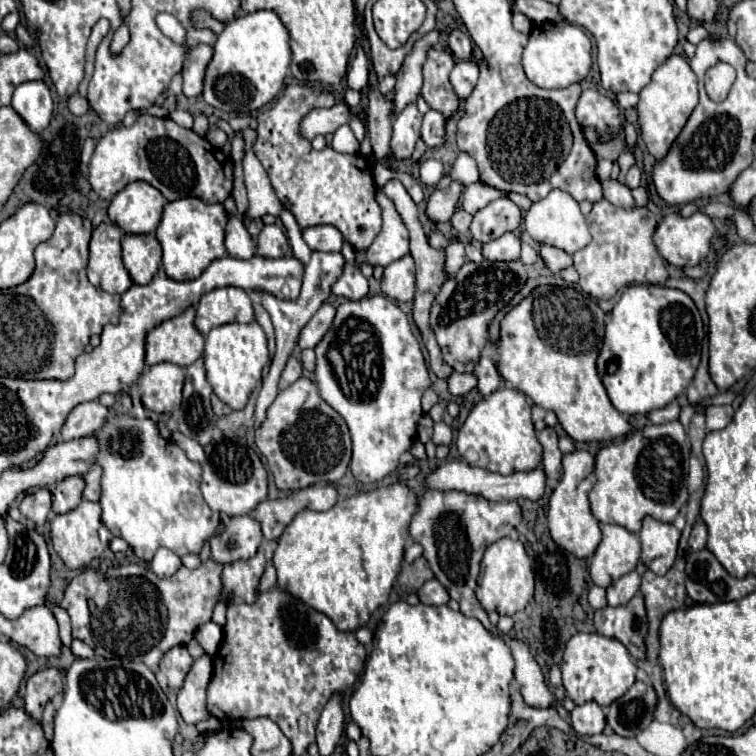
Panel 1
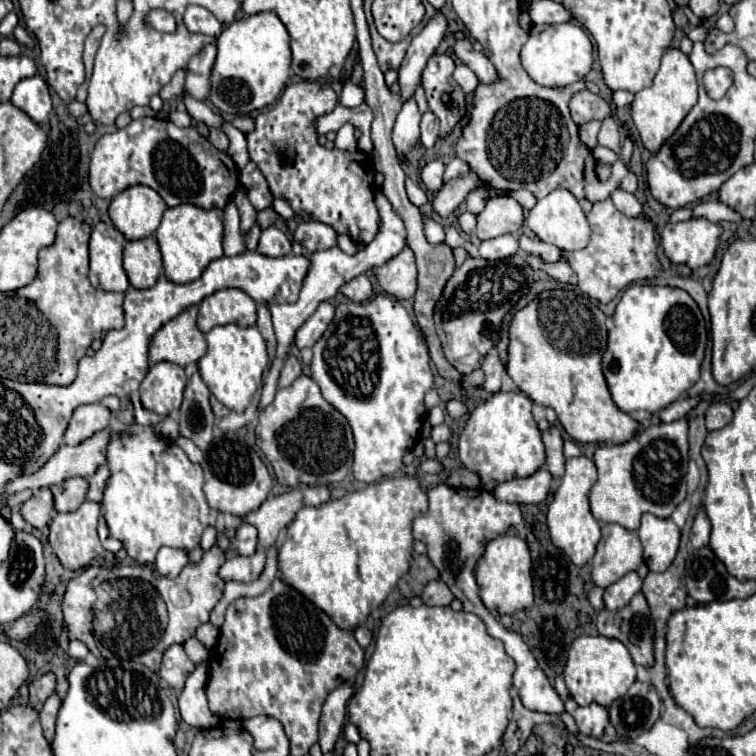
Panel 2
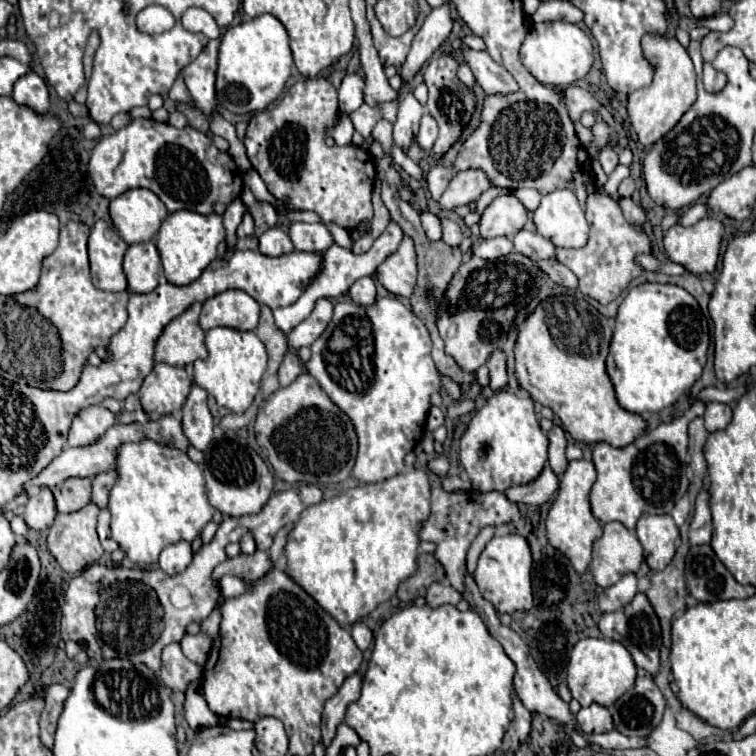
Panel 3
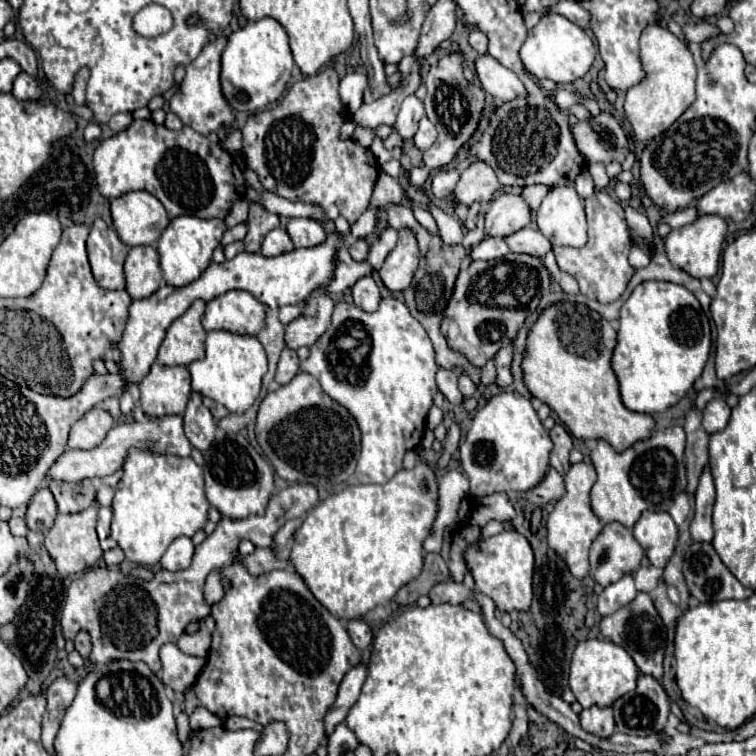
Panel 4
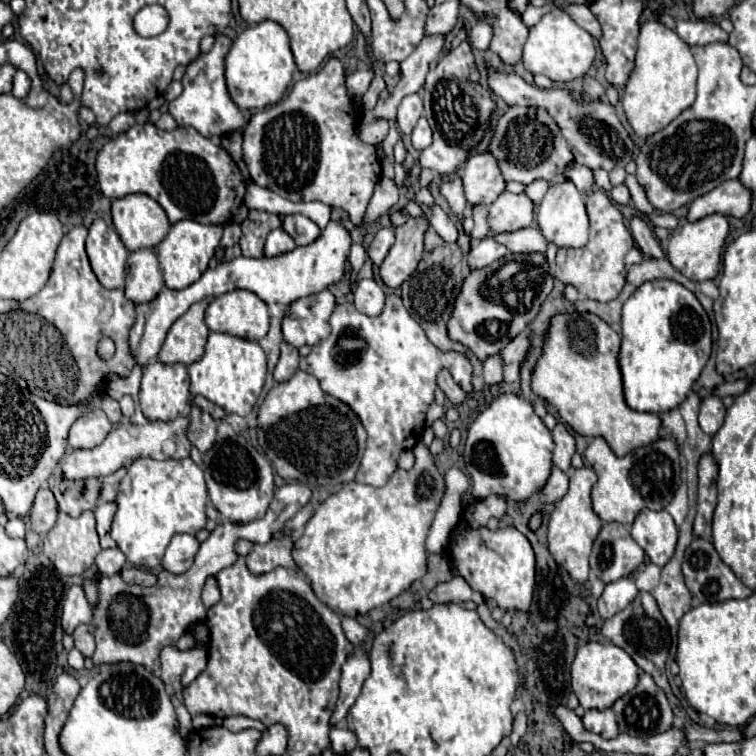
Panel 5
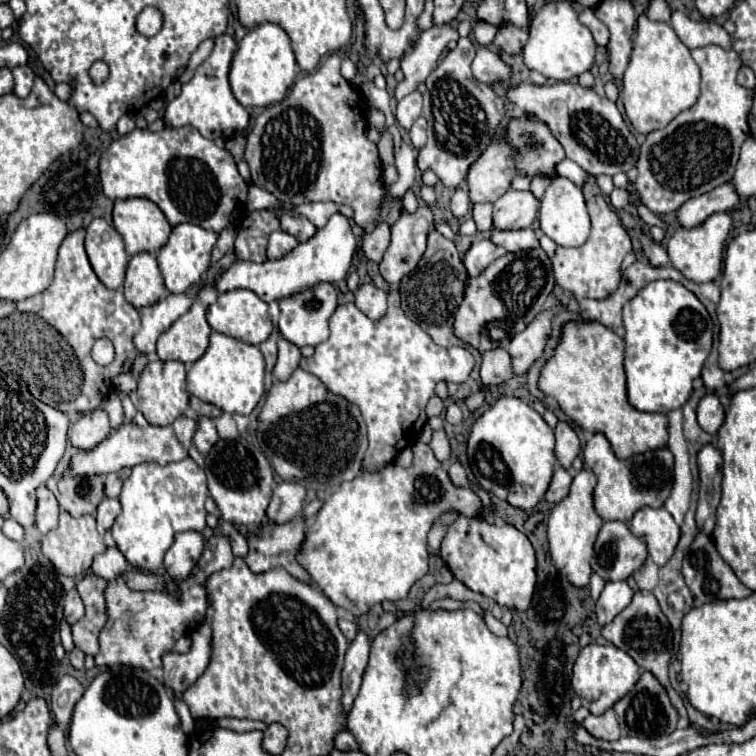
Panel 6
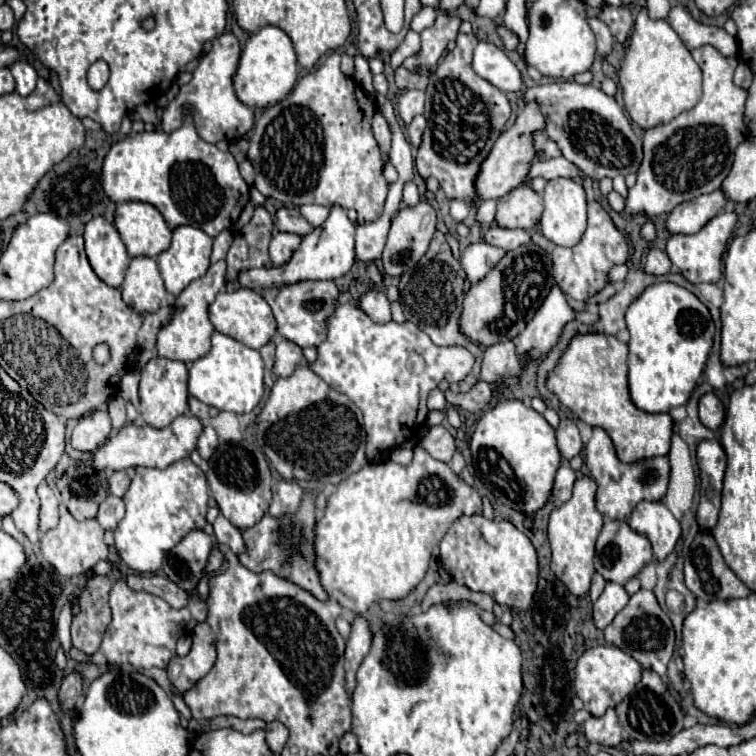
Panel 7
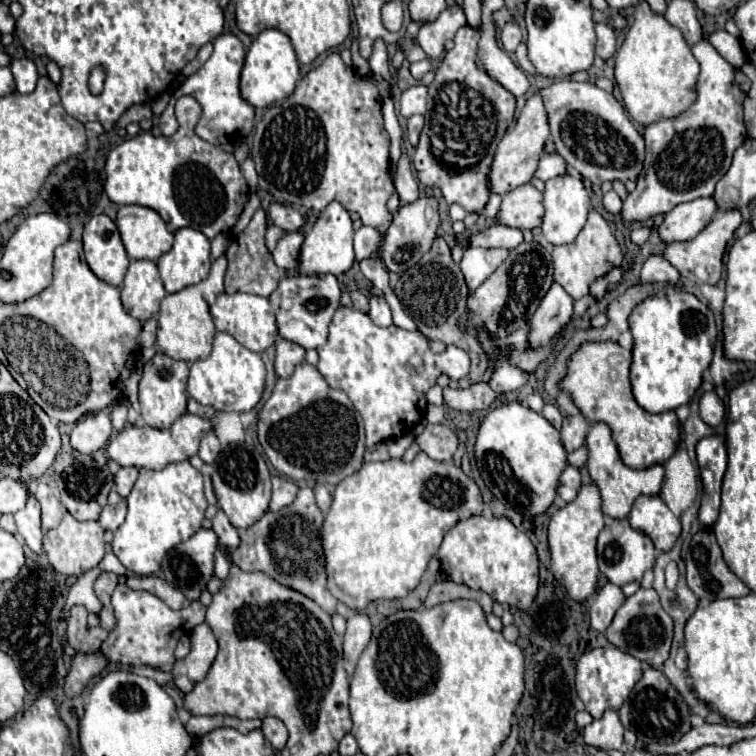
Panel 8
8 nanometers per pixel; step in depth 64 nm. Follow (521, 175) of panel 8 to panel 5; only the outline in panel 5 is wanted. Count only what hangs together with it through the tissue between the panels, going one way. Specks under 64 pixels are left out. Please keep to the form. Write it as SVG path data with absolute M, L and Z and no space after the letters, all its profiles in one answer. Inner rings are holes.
M482 152L472 156L462 168L462 184L466 200L476 204L492 204L504 192L504 178L492 154Z

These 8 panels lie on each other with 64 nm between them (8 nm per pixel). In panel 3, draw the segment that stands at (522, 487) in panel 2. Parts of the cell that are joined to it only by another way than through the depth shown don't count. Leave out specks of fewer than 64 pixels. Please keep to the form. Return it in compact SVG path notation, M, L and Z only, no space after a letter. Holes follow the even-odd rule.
M546 464L536 480L528 482L528 484L506 488L504 496L508 496L508 500L512 500L514 504L536 504L536 506L540 506L540 504L548 502L556 490L558 490L558 476Z

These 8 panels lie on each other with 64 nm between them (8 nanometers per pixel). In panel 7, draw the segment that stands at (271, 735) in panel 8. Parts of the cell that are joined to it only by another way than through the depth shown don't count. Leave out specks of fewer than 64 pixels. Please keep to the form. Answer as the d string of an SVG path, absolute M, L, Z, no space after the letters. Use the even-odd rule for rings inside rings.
M270 722L270 724L266 726L266 744L268 744L268 748L270 748L274 754L280 754L280 752L282 752L286 740L288 740L288 730L286 730L284 724L280 724L280 722Z

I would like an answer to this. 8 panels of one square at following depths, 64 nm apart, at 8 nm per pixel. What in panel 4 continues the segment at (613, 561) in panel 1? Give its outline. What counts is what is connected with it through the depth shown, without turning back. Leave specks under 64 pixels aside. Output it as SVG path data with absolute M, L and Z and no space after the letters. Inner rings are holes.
M610 522L592 542L590 572L600 586L608 586L624 574L634 574L640 568L642 558L644 550L632 536L632 530L620 522Z

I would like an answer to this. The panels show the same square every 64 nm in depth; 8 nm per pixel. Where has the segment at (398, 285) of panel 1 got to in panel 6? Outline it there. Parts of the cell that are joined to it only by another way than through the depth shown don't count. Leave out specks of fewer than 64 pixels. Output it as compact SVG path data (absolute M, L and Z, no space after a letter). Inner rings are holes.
M426 204L414 214L404 212L392 226L392 242L380 262L380 274L388 284L398 284L420 262L426 250L426 236L434 230L434 218Z

